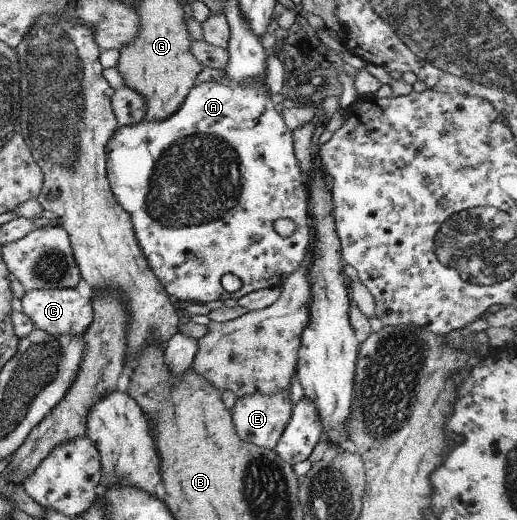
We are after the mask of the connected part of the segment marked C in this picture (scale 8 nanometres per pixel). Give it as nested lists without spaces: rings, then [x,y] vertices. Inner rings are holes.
[[[76,288],[29,290],[20,299],[21,311],[32,321],[34,329],[57,336],[79,336],[91,323],[93,310],[89,297]]]

